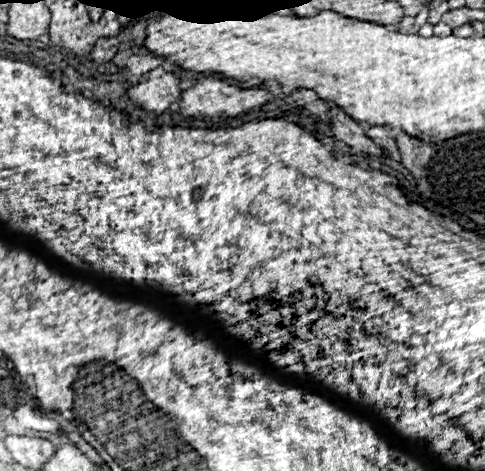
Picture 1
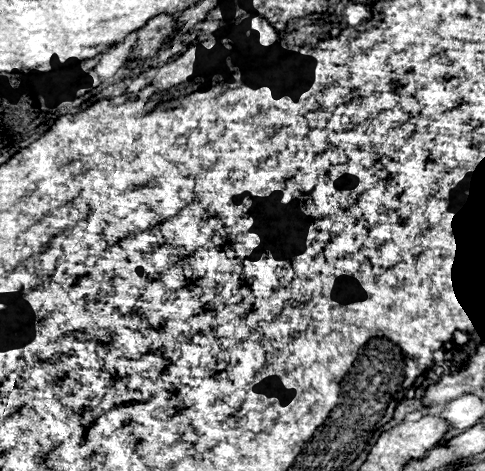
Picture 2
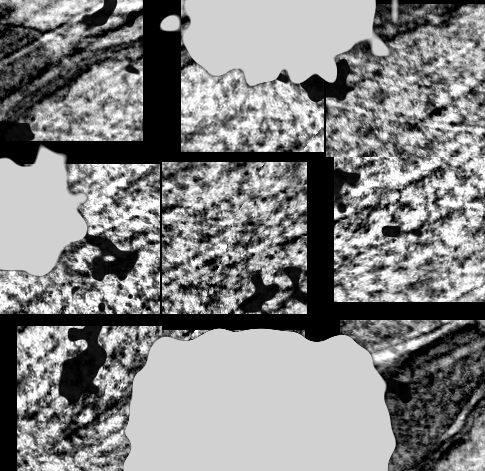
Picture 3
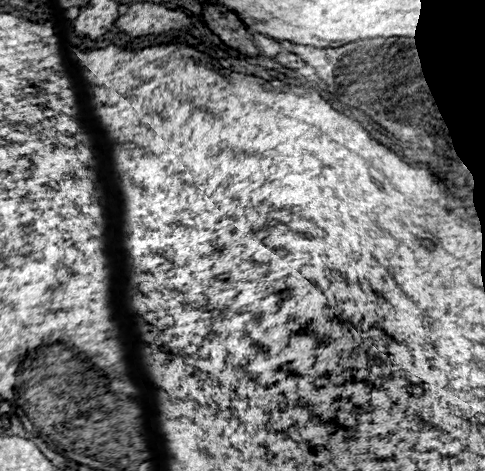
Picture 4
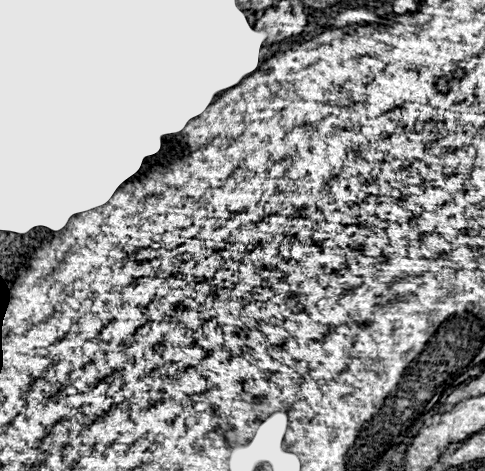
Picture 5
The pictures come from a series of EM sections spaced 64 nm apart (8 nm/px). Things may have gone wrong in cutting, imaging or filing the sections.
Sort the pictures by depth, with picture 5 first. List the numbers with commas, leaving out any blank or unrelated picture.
5, 2, 4, 1, 3

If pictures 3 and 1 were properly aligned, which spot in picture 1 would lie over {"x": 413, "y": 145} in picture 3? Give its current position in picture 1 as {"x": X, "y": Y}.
{"x": 108, "y": 227}

